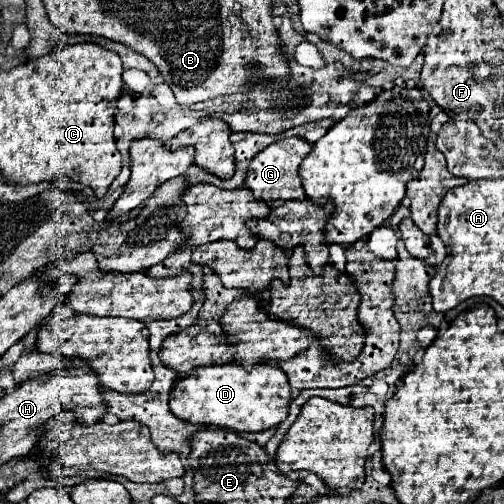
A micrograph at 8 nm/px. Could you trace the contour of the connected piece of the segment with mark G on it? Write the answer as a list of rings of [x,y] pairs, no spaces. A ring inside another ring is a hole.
[[[290,136],[290,138],[282,138],[274,144],[270,144],[268,148],[264,148],[262,152],[258,152],[248,168],[248,176],[246,176],[246,188],[250,188],[254,192],[256,198],[270,202],[276,198],[282,200],[304,200],[304,188],[300,184],[300,176],[298,176],[298,166],[302,162],[302,158],[310,152],[310,144],[300,138],[300,136]]]

